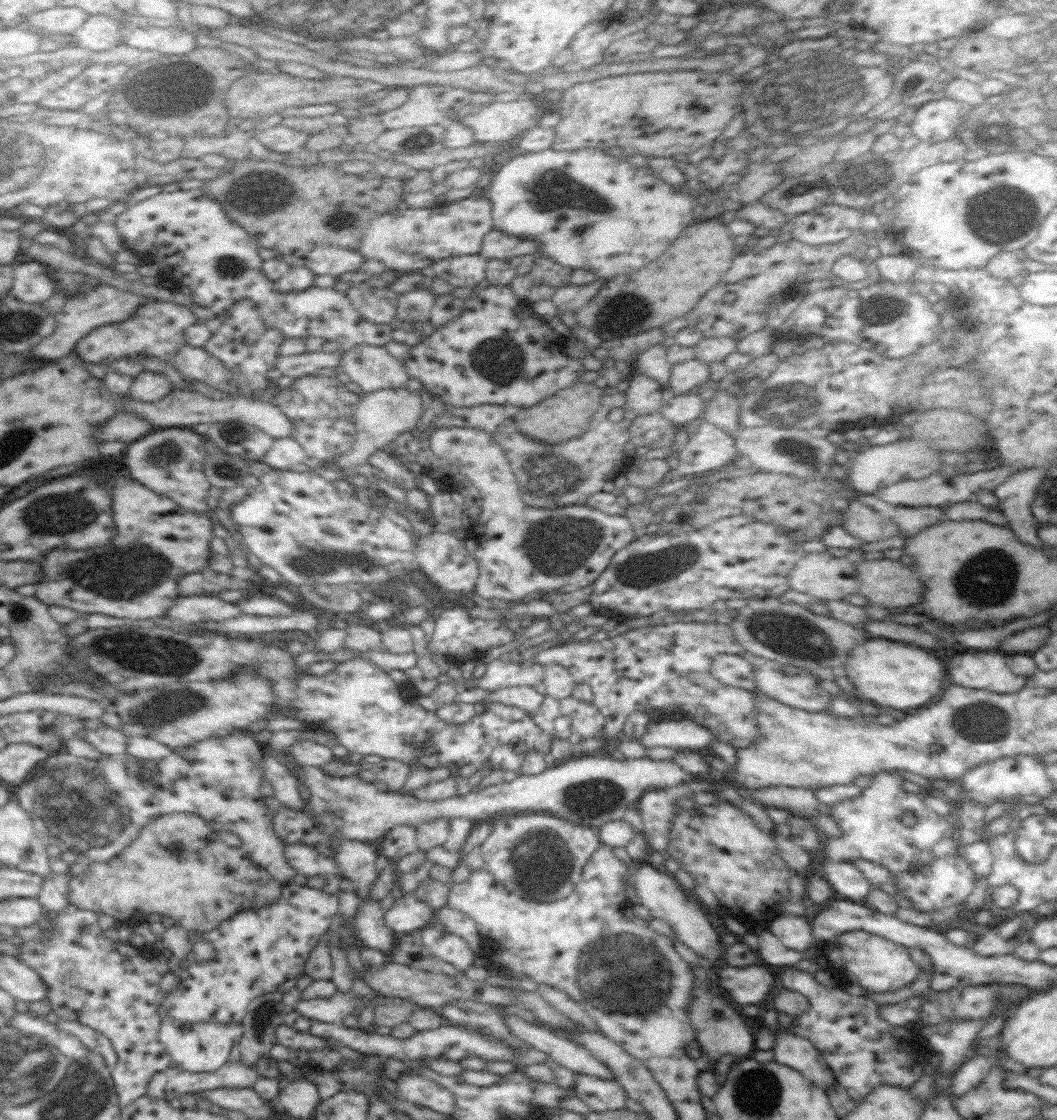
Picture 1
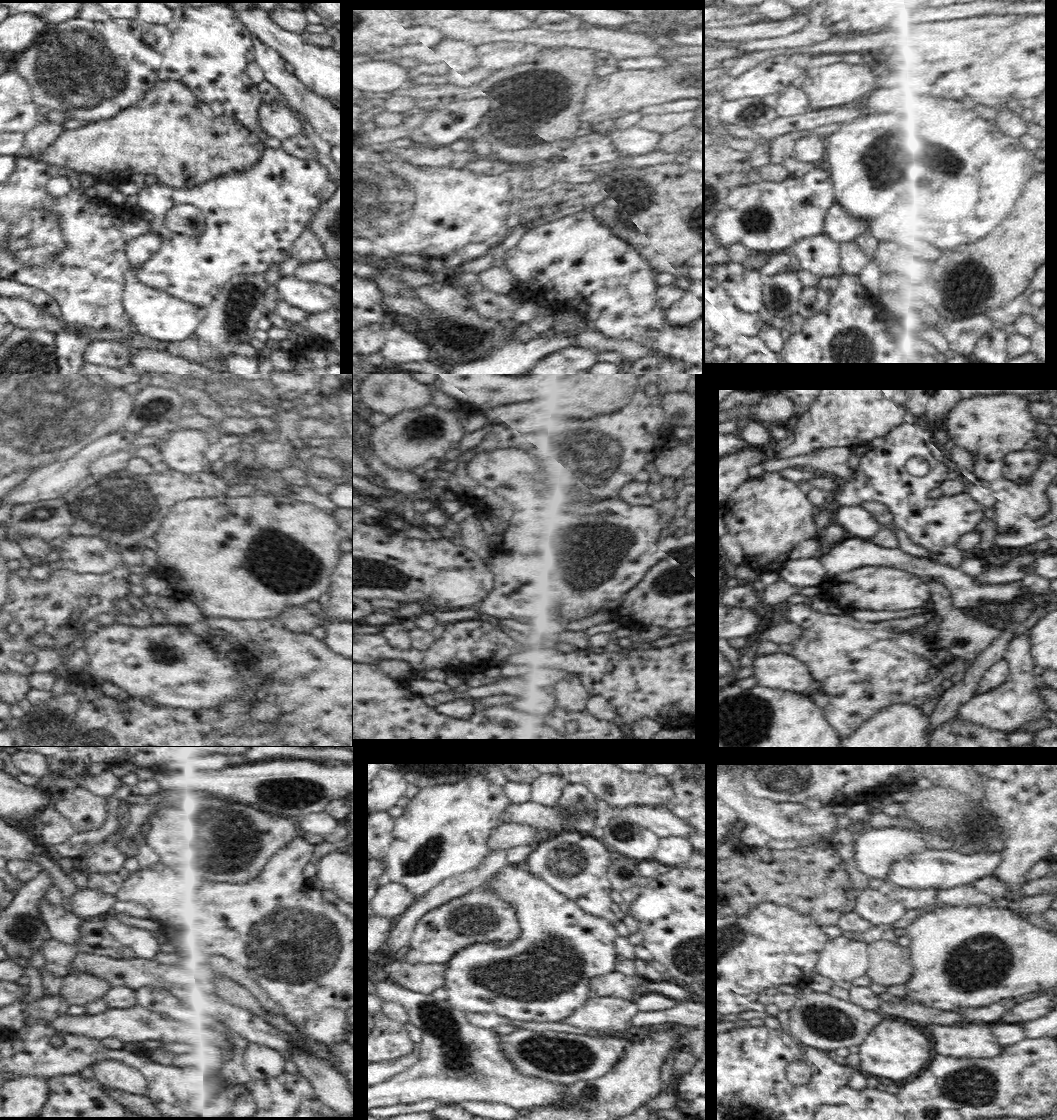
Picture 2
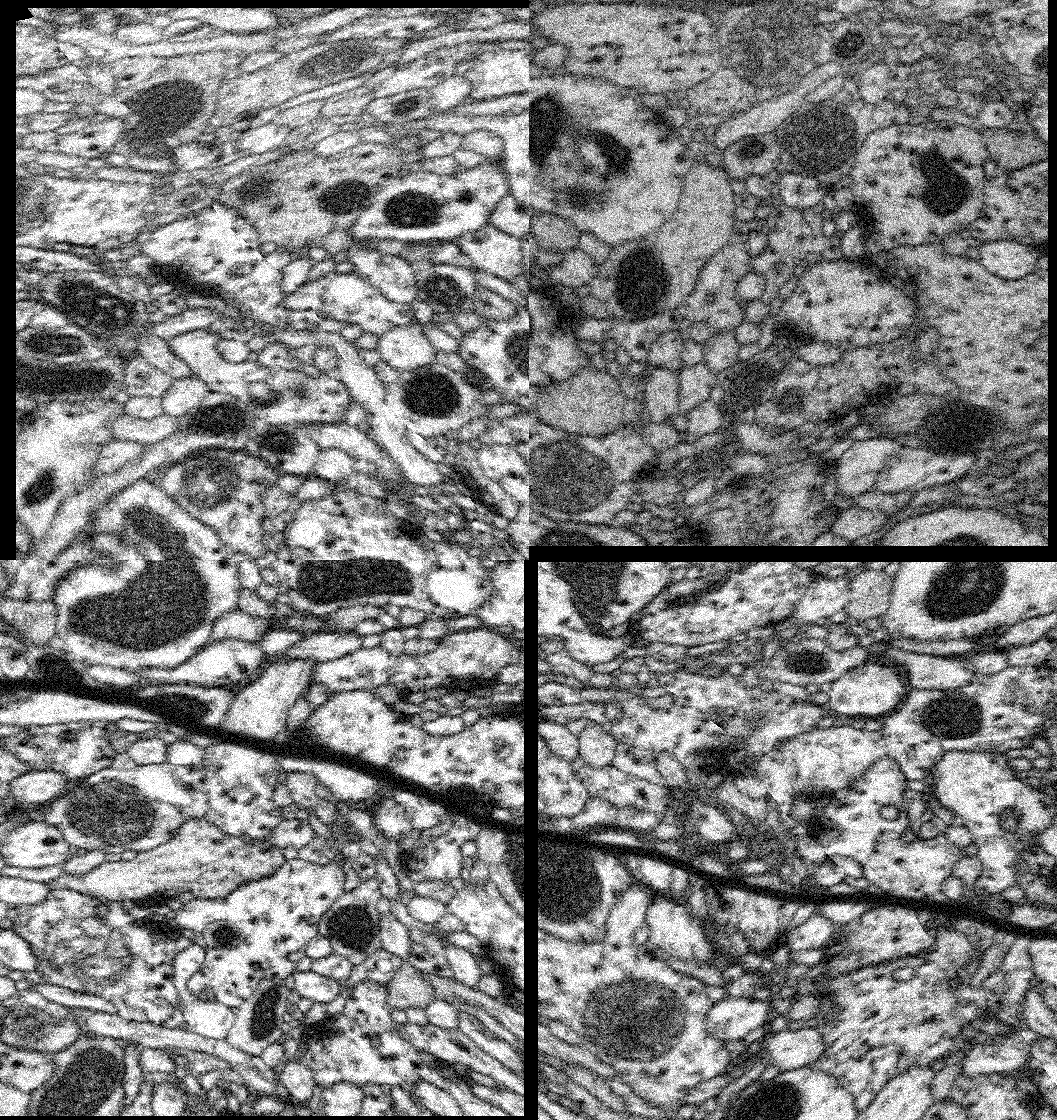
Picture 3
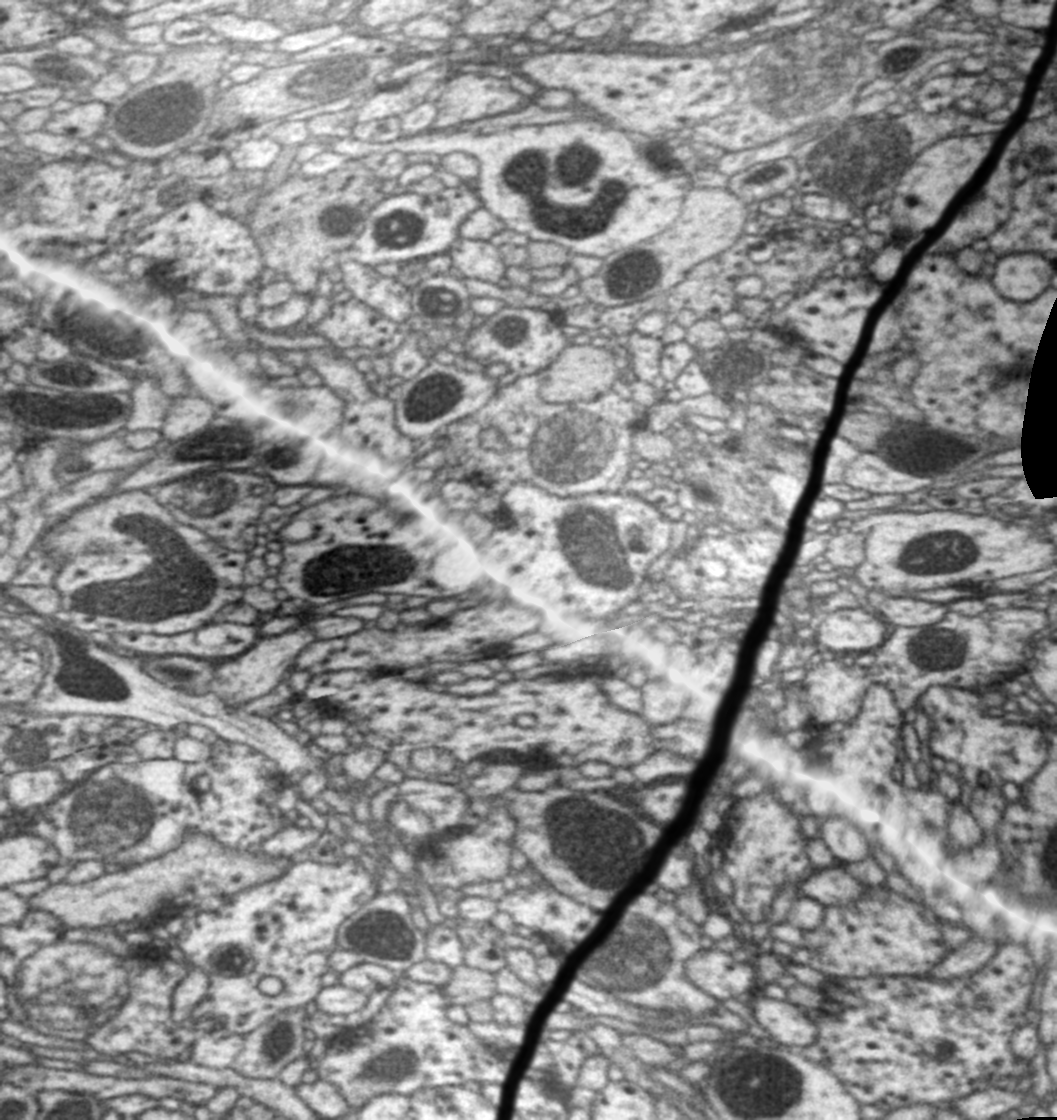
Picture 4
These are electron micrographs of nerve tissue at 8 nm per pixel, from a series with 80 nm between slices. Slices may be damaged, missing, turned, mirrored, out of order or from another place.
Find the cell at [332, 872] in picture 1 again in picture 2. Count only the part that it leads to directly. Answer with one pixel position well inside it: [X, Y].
[282, 124]

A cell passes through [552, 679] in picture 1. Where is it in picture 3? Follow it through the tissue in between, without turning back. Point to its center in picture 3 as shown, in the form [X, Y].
[594, 743]

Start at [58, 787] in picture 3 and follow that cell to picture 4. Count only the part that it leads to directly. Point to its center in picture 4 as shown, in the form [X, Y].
[27, 788]

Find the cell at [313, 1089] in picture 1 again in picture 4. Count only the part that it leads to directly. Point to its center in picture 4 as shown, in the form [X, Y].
[324, 1098]

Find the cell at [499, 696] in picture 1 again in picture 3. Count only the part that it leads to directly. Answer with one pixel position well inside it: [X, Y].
[559, 740]

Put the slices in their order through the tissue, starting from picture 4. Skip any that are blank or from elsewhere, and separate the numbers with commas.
4, 3, 2, 1

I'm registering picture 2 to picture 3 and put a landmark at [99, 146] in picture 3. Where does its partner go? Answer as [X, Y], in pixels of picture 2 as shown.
[460, 128]

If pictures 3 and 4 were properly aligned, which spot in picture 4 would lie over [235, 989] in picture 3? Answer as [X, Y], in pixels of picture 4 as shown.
[245, 1015]

